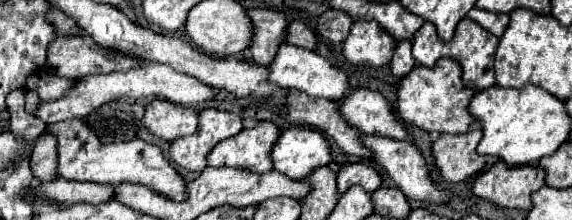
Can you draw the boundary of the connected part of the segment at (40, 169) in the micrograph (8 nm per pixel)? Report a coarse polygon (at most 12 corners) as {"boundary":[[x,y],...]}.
{"boundary":[[44,130],[30,168],[36,180],[56,180],[56,136]]}

